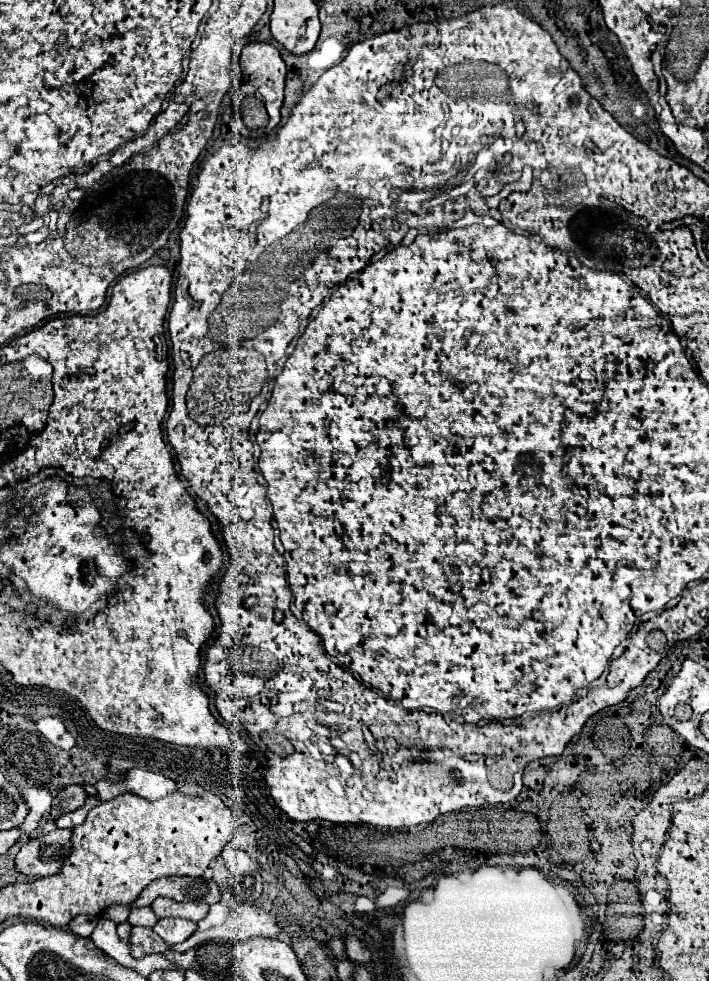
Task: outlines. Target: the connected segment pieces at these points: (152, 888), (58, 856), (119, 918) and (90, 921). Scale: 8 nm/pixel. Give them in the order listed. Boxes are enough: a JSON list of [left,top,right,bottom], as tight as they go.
[[133,876,221,906],[15,828,71,876],[102,906,129,924],[69,916,97,938]]

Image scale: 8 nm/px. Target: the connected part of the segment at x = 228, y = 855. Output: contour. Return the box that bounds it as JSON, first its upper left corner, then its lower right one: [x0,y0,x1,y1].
[221,846,259,878]

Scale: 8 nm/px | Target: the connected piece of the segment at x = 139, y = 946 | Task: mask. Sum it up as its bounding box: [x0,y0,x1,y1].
[129,926,169,958]

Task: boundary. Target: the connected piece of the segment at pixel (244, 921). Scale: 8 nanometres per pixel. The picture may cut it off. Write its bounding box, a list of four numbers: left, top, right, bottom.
[171,904,281,952]

